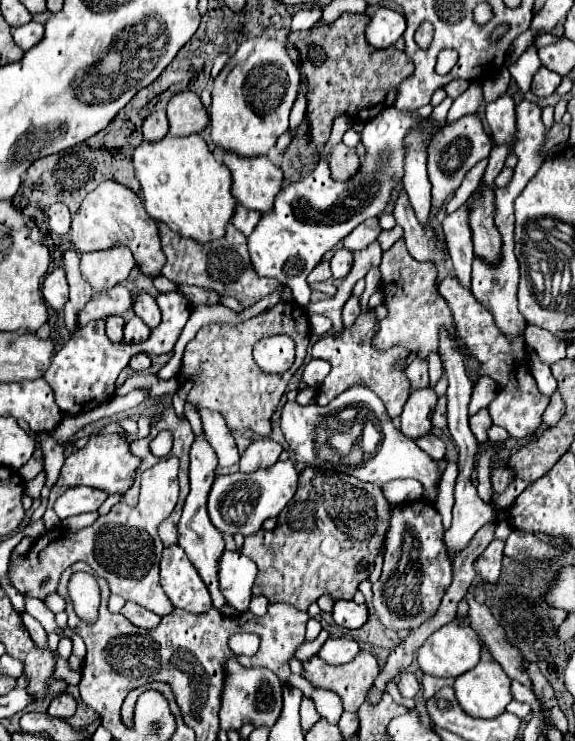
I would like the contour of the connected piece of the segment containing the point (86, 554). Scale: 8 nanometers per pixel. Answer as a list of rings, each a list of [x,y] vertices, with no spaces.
[[[167,457],[142,473],[139,503],[135,507],[129,507],[125,501],[121,501],[107,515],[101,515],[91,527],[85,527],[77,533],[59,527],[35,539],[33,547],[27,551],[27,555],[21,557],[21,563],[17,565],[17,589],[45,601],[47,595],[57,591],[59,575],[69,565],[73,565],[73,561],[85,561],[99,577],[107,579],[111,593],[117,593],[127,601],[135,601],[161,617],[173,613],[175,607],[171,605],[171,601],[167,601],[167,595],[163,593],[163,587],[159,583],[159,561],[163,543],[157,535],[157,527],[177,505],[177,467],[179,461],[175,461],[175,457]]]

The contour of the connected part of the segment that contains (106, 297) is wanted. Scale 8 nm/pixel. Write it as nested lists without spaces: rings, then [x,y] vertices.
[[[115,285],[107,293],[93,293],[91,301],[77,313],[79,327],[93,319],[105,319],[109,315],[127,315],[131,311],[131,291],[125,285]]]

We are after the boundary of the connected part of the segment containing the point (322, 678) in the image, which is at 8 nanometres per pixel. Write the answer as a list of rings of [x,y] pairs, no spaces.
[[[359,651],[353,661],[343,665],[327,665],[319,655],[303,661],[303,677],[317,687],[335,691],[343,699],[343,709],[351,713],[359,711],[377,675],[379,665],[369,651]]]

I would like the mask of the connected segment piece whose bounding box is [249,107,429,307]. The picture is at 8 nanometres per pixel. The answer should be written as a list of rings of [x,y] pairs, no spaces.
[[[389,107],[363,127],[361,143],[365,155],[359,171],[349,181],[333,181],[329,175],[323,175],[323,167],[317,165],[301,181],[283,187],[275,197],[273,211],[265,213],[249,235],[249,255],[257,275],[275,277],[285,283],[293,289],[295,301],[305,307],[311,299],[307,275],[323,255],[345,239],[357,225],[369,217],[379,217],[393,201],[395,183],[401,183],[403,179],[405,137],[411,129],[427,121],[429,119],[417,113],[401,113],[399,109]]]

